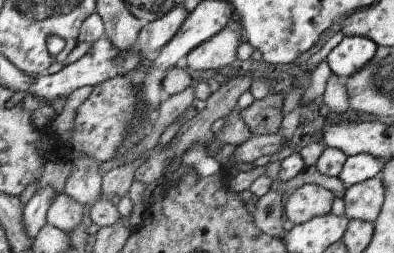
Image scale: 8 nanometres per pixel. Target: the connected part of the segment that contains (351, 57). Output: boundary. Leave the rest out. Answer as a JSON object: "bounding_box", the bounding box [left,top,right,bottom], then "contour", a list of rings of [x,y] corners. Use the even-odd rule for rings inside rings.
{"bounding_box":[325,36,377,76],"contour":[[[343,36],[341,41],[325,58],[331,74],[335,76],[352,76],[357,70],[372,60],[377,46],[361,36]]]}

